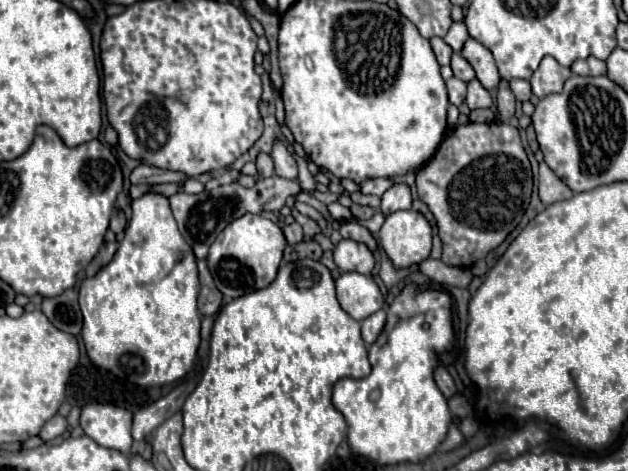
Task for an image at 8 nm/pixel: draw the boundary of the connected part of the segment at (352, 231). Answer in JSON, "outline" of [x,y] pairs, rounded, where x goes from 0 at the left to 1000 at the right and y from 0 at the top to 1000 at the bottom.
{"outline":[[[548,471],[548,476],[541,480],[541,497],[545,497],[545,505],[561,505],[561,510],[567,510],[567,514],[580,514],[589,531],[599,527],[596,501],[586,493],[586,484],[580,484],[580,480],[570,476],[570,471]]]}

